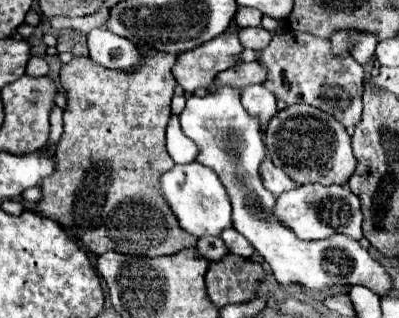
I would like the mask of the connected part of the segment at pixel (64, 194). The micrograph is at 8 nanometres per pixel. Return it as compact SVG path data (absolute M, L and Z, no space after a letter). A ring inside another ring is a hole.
M145 52L141 64L133 70L108 70L89 56L80 56L73 57L60 71L60 83L67 92L67 106L63 110L65 132L55 150L55 172L43 180L43 198L35 212L65 226L73 240L83 242L95 254L115 250L131 256L165 256L197 244L197 238L179 226L161 194L161 176L175 166L165 148L165 128L171 118L171 98L177 86L171 74L175 60L175 54Z

